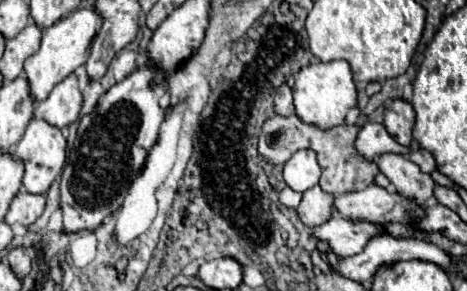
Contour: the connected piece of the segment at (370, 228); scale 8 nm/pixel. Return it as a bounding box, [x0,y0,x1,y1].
[312,214,382,256]

